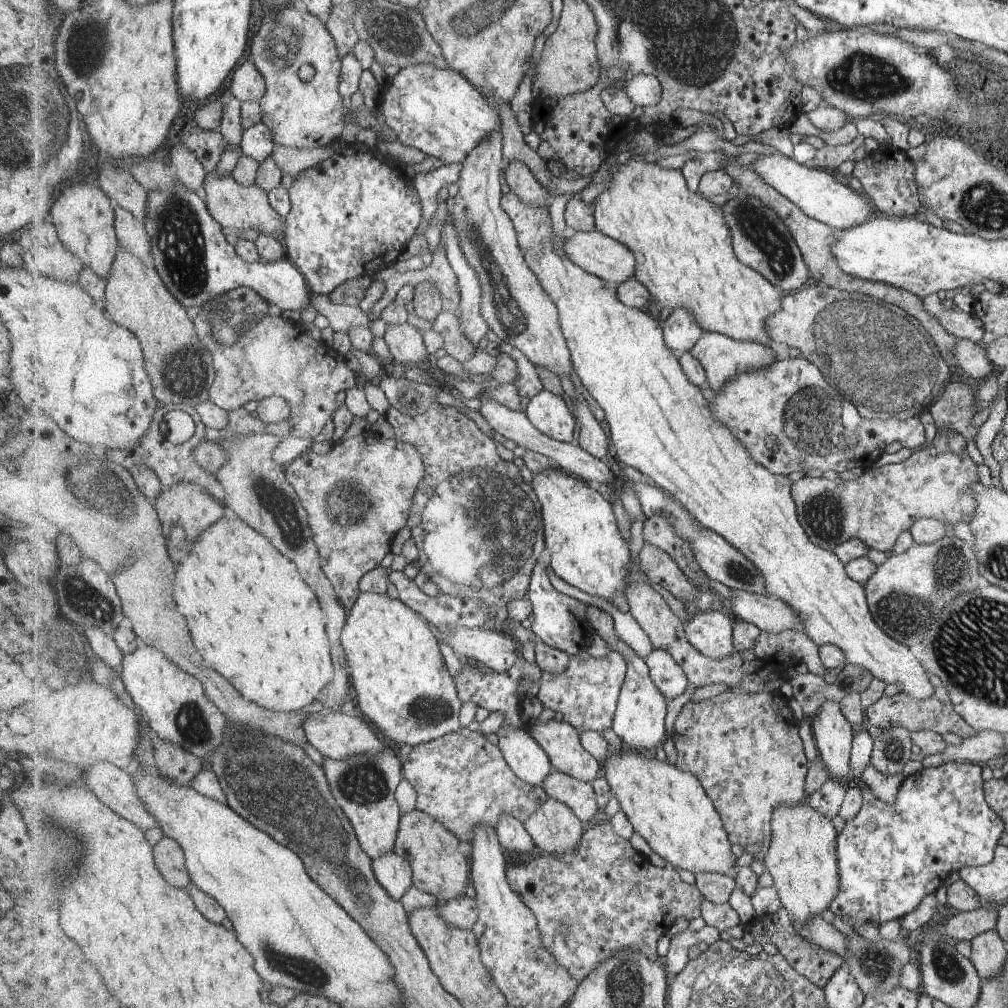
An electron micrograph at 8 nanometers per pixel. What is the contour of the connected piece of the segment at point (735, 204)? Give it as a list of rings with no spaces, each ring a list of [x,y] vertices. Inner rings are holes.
[[[746,192],[730,198],[722,207],[731,228],[734,250],[741,262],[763,274],[784,294],[800,291],[812,281],[810,268],[798,243],[775,208],[769,207],[759,198],[748,196]]]

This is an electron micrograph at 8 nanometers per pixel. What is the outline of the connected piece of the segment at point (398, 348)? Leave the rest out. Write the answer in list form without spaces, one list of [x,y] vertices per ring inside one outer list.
[[[410,323],[389,325],[383,338],[394,358],[393,363],[411,367],[430,358],[424,334]]]

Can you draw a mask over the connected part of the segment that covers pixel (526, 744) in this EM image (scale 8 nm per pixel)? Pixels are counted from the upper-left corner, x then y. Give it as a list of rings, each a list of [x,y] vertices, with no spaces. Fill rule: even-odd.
[[[503,724],[497,732],[507,765],[525,782],[534,786],[543,786],[555,769],[550,756],[530,736],[528,727],[515,728]]]

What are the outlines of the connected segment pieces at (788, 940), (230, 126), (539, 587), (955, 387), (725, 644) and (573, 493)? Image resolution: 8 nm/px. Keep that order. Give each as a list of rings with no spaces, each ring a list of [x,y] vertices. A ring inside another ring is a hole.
[[[783,907],[777,913],[758,919],[748,926],[748,930],[744,935],[744,943],[747,946],[759,943],[761,945],[773,944],[777,948],[778,953],[783,954],[787,961],[807,979],[810,979],[816,986],[826,989],[827,984],[838,973],[839,968],[846,964],[846,960],[842,955],[825,950],[819,944],[813,944],[811,940],[806,940],[799,932],[797,932],[795,920],[791,914]]]
[[[228,89],[221,96],[224,105],[224,116],[220,130],[228,141],[228,148],[240,145],[245,127],[242,124],[242,110],[244,104]]]
[[[539,561],[535,566],[534,576],[530,583],[530,590],[526,597],[533,604],[533,622],[531,629],[539,641],[549,644],[553,648],[557,648],[571,657],[576,656],[581,652],[586,642],[586,637],[591,635],[591,627],[587,621],[587,608],[589,605],[559,592],[547,572],[547,564]]]
[[[961,380],[947,382],[945,393],[934,405],[929,406],[930,414],[938,431],[947,428],[960,435],[964,441],[975,441],[978,428],[971,426],[971,418],[977,412],[974,400],[974,390]]]
[[[726,610],[693,612],[686,624],[687,639],[707,658],[727,658],[736,652],[735,621],[732,614]]]
[[[557,467],[551,472],[534,474],[531,484],[542,503],[546,548],[553,572],[583,593],[605,598],[607,602],[615,598],[615,594],[626,594],[627,584],[631,584],[632,557],[629,542],[619,528],[613,501]]]

